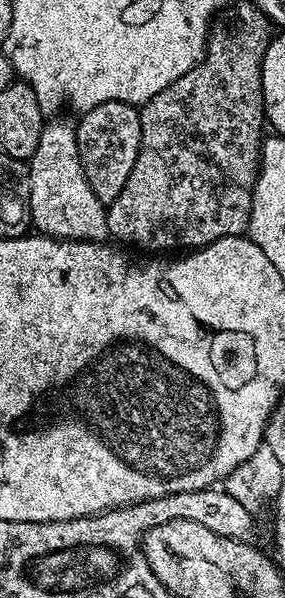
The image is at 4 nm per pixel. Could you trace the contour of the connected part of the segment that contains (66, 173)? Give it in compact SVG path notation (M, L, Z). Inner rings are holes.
M48 123L43 129L37 150L30 158L29 168L30 223L36 233L62 242L72 238L83 242L99 242L102 236L108 235L107 208L97 194L93 194L85 178L72 125Z

